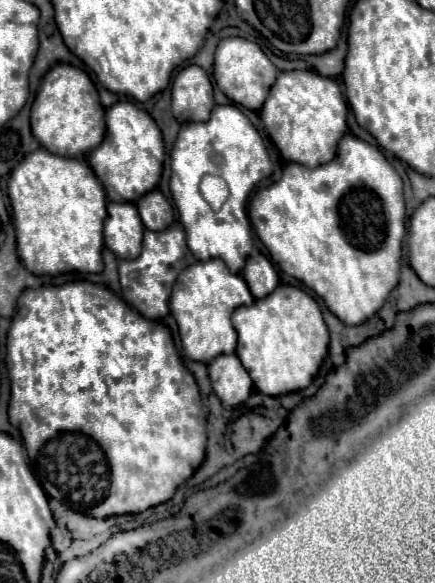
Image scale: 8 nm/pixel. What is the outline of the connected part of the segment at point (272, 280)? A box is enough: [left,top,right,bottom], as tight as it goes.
[242,251,278,299]

